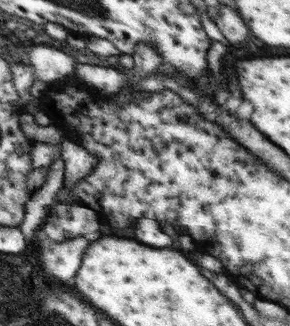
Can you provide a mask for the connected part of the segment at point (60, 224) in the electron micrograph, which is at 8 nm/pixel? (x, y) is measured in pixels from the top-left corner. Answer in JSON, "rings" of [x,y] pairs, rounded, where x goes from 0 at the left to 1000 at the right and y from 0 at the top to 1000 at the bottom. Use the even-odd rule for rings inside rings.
{"rings":[[[255,620],[197,623],[162,672],[152,715],[186,742],[248,736],[269,724],[303,724],[310,736],[352,730],[355,675],[338,650],[303,629]]]}

